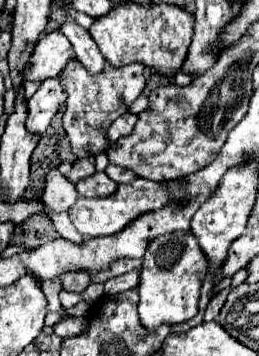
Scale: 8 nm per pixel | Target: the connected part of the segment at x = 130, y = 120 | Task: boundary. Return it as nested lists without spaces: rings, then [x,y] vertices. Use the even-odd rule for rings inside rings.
[[[125,114],[125,116],[121,116],[121,118],[117,118],[113,124],[111,124],[111,128],[109,128],[109,132],[107,132],[107,138],[109,138],[109,142],[113,144],[113,142],[117,142],[117,138],[121,138],[121,136],[129,136],[129,132],[133,132],[133,126],[137,124],[137,116],[135,114]]]

